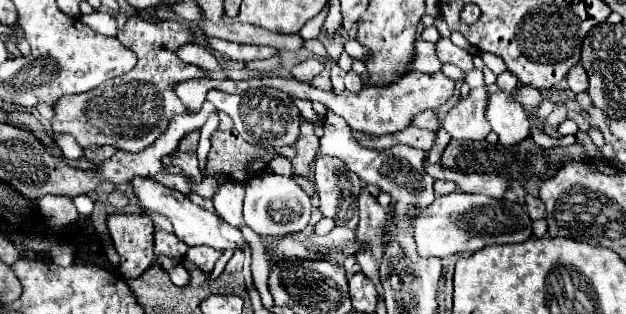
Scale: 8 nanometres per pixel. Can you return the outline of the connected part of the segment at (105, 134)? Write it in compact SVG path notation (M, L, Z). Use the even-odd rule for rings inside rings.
M131 17L117 39L137 53L137 65L123 77L109 79L93 91L79 95L63 95L55 105L53 131L69 133L81 147L113 145L123 151L141 151L149 147L169 125L173 113L185 113L181 101L173 91L173 83L203 77L199 67L183 63L177 57L177 47L195 39L195 35L181 23L157 21L151 23L143 17Z

